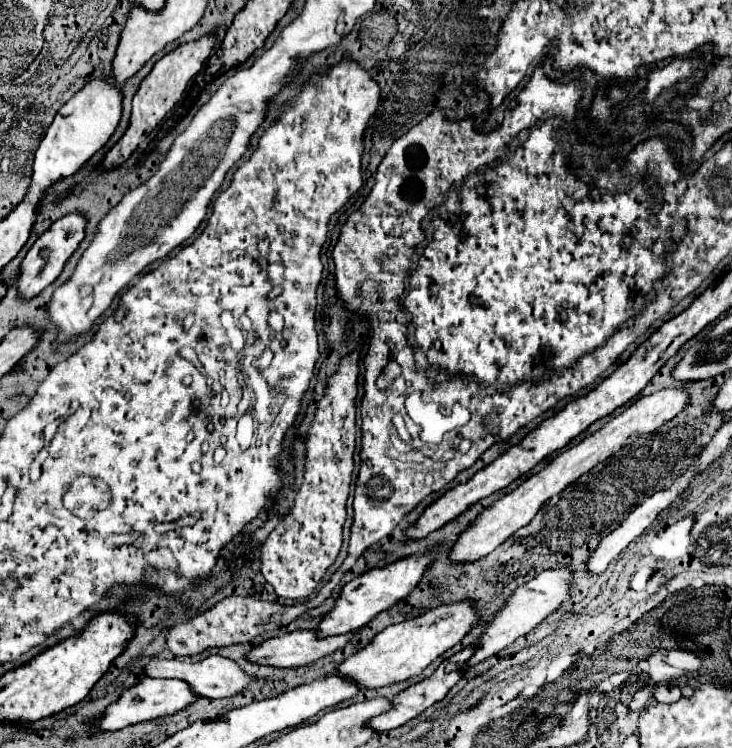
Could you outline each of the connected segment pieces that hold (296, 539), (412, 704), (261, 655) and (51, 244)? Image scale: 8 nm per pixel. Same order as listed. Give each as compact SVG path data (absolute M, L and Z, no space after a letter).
M364 340L352 352L352 355L344 357L338 371L328 379L328 389L324 397L318 401L316 417L310 427L308 439L306 439L306 475L304 483L296 495L294 507L290 509L288 517L280 521L280 525L268 535L268 539L262 545L262 575L264 579L274 587L276 595L286 599L306 599L314 593L316 585L322 581L328 567L336 561L340 547L342 547L342 527L346 521L346 499L350 489L350 477L354 469L354 433L356 433L356 411L354 411L354 399L357 397L357 379L360 373L359 360Z
M470 645L470 647L462 649L462 651L458 651L456 655L452 655L450 659L444 659L444 661L438 665L438 669L436 669L428 679L424 679L424 681L420 681L420 683L408 687L406 691L398 693L398 695L394 697L394 707L392 707L390 711L386 711L386 713L374 717L368 725L374 727L376 731L390 731L390 729L396 729L396 727L408 723L410 719L418 717L420 713L424 713L424 711L426 711L428 707L432 707L434 703L442 701L442 699L448 695L448 691L450 691L450 689L452 689L452 687L466 675L464 665L466 665L468 659L474 655L474 649L476 649L476 645Z
M316 629L292 631L286 635L272 637L264 641L262 645L254 647L248 653L248 659L256 663L264 663L264 665L276 665L276 667L302 667L338 649L344 649L356 635L358 631L320 639Z
M70 213L70 215L54 221L52 227L46 233L42 233L42 237L32 245L32 249L26 253L26 257L20 265L18 297L22 297L22 299L36 297L42 289L46 289L62 273L66 259L76 251L78 243L84 239L84 225L86 223L78 213Z

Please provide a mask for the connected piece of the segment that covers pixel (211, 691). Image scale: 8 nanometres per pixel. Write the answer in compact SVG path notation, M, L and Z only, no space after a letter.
M210 655L198 663L184 663L180 659L172 659L172 661L164 661L164 659L152 659L146 665L146 675L148 677L172 677L172 679L182 679L190 685L190 689L194 693L198 693L200 697L210 697L210 699L218 699L218 697L232 697L238 695L246 689L246 685L254 683L256 677L246 673L236 661L226 659L222 655Z

